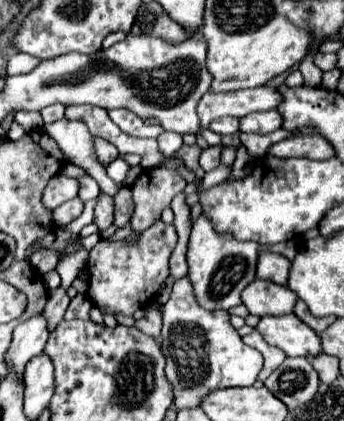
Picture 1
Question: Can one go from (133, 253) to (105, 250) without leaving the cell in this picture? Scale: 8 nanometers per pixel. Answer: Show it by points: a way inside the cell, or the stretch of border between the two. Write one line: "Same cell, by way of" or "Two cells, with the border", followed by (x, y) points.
Same cell, by way of (133, 251)

